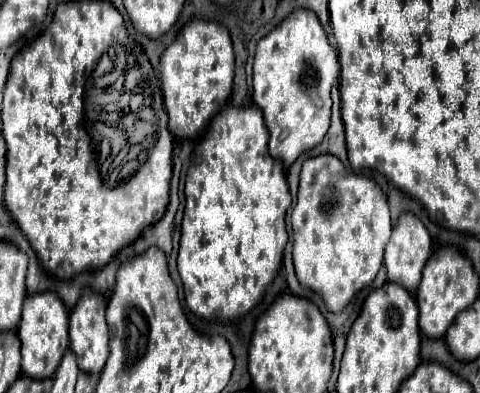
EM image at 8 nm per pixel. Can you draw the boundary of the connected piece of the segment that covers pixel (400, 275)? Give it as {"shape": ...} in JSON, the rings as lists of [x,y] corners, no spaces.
{"shape":[[[401,213],[385,247],[385,267],[389,281],[401,283],[407,291],[413,293],[419,287],[421,271],[429,255],[429,231],[415,213]]]}

